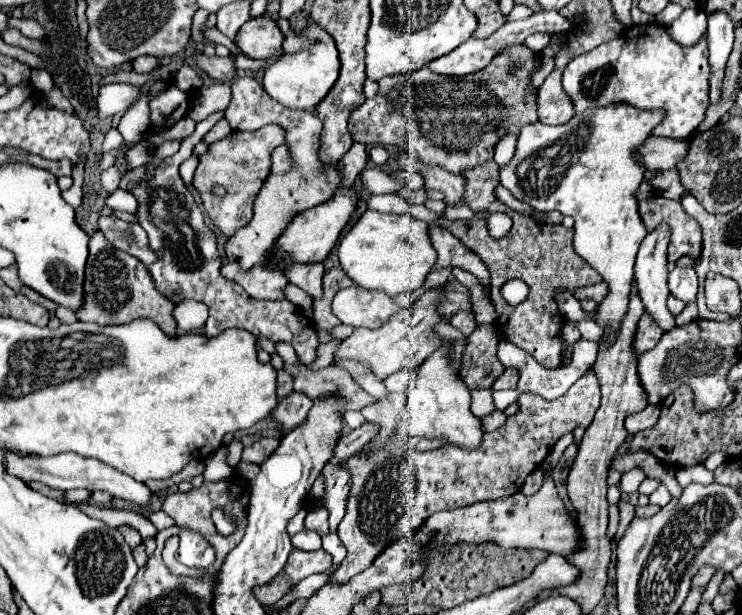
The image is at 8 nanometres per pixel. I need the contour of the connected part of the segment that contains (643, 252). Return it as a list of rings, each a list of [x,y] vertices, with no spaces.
[[[665,223],[657,225],[641,241],[637,261],[635,261],[635,279],[639,285],[639,297],[645,303],[645,311],[655,317],[655,323],[663,331],[669,331],[675,327],[675,317],[669,313],[669,309],[665,305],[665,301],[669,297],[669,287],[667,287],[667,245],[669,245],[669,237],[671,237],[669,225],[665,225]]]

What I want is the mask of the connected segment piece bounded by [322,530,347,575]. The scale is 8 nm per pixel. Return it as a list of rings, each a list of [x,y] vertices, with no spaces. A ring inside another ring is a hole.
[[[329,531],[322,537],[322,548],[332,556],[332,566],[326,574],[332,573],[341,564],[346,556],[346,548],[339,539],[337,533]]]

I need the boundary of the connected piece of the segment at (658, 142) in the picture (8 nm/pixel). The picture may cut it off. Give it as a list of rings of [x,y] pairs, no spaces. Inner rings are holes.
[[[649,137],[641,147],[639,155],[647,169],[651,171],[667,171],[675,169],[683,157],[687,157],[689,141],[687,139],[671,139],[671,137]]]

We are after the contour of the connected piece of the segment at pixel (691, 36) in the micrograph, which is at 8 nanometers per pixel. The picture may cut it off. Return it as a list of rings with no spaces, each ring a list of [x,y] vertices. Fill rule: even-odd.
[[[685,9],[669,27],[669,35],[681,45],[695,45],[707,32],[707,15],[701,9]]]

